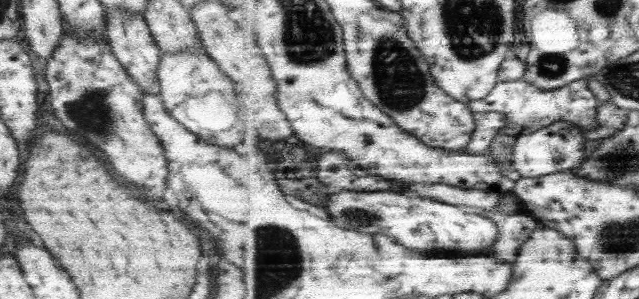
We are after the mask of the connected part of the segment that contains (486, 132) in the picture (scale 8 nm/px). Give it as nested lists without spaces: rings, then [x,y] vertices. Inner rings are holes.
[[[501,112],[476,113],[477,129],[474,141],[464,153],[481,155],[489,152],[491,142],[508,126],[508,115]]]

